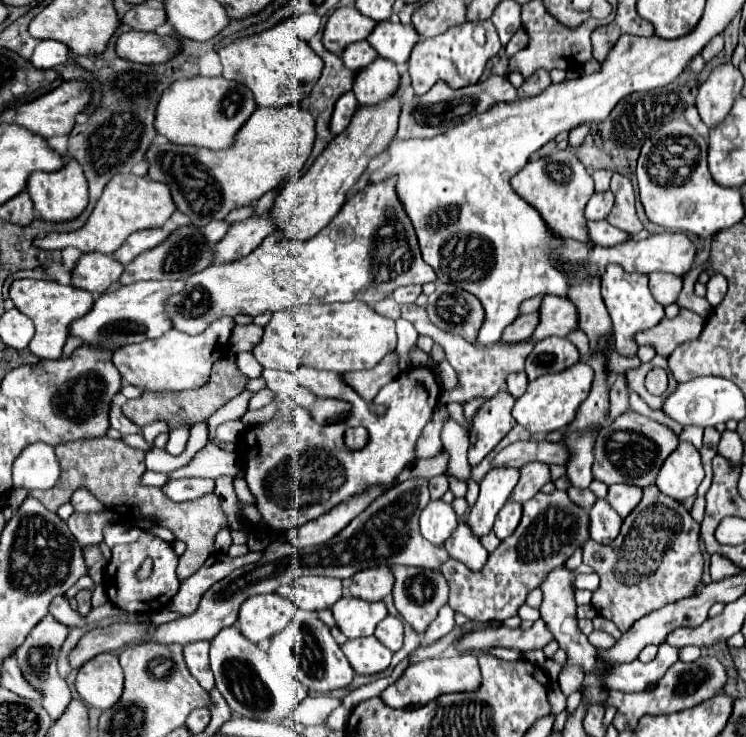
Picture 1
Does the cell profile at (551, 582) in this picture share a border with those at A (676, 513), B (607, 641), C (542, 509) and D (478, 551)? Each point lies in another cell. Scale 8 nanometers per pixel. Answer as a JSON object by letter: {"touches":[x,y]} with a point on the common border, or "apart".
{"A":{"touches":[589,566]},"B":{"touches":[590,642]},"C":{"touches":[550,572]},"D":"apart"}

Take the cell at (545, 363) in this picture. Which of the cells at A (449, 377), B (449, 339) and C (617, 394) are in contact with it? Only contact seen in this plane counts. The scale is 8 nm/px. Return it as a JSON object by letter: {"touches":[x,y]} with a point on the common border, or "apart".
{"A":"apart","B":{"touches":[527,356]},"C":"apart"}

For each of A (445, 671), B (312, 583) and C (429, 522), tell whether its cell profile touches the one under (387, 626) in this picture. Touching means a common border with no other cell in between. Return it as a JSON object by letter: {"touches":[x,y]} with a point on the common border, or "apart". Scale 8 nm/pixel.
{"A":"apart","B":"apart","C":"apart"}

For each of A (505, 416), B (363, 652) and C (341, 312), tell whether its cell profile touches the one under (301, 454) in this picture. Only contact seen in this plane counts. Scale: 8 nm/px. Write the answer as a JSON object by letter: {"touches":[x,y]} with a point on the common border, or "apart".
{"A":"apart","B":"apart","C":{"touches":[326,369]}}

